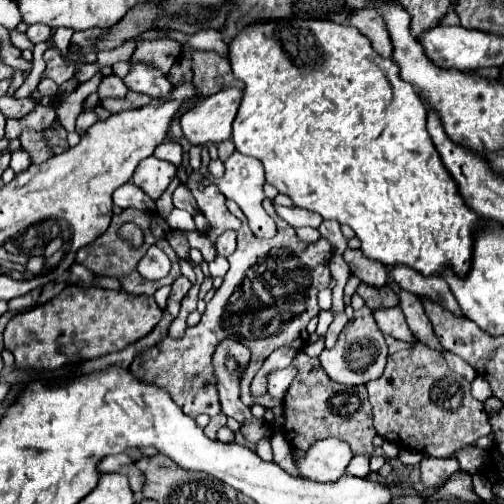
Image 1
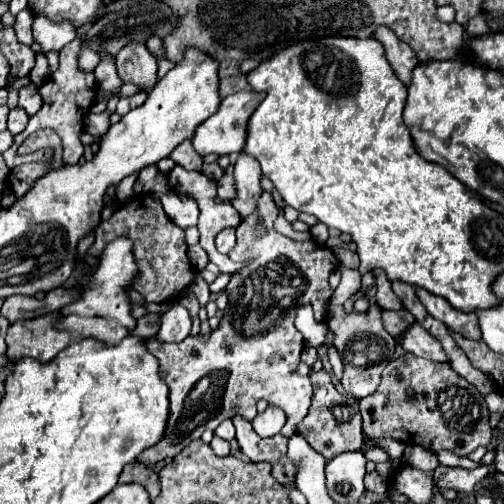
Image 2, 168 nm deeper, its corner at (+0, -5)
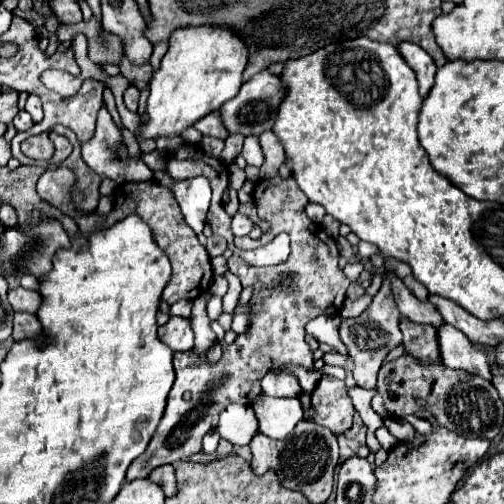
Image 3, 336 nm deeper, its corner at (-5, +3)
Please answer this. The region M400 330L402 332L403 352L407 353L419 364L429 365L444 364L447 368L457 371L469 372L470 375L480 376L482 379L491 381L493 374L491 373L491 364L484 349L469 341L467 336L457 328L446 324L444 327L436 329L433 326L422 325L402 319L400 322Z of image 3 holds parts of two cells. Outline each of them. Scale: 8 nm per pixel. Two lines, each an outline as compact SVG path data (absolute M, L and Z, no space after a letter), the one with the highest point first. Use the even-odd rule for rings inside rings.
M402 319L400 330L402 332L401 347L404 353L413 356L422 365L442 363L438 329Z
M446 324L438 329L438 342L442 364L457 371L469 372L491 381L491 364L484 349L469 341L457 328Z

